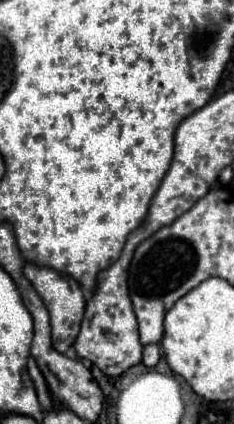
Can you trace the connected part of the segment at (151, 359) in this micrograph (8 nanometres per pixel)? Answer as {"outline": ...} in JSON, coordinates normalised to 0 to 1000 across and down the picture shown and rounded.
{"outline":[[[628,811],[611,821],[611,858],[628,868],[654,868],[679,854],[679,811]]]}

